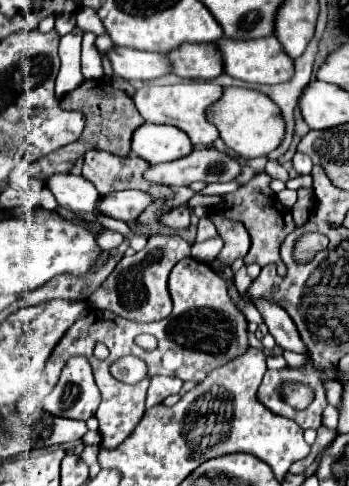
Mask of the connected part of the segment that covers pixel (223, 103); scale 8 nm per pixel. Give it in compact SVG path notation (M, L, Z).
M225 86L223 96L213 108L207 112L207 120L217 126L219 138L239 156L243 158L257 158L267 156L271 150L279 146L283 140L283 120L279 108L261 92L251 88L239 88L239 86Z

